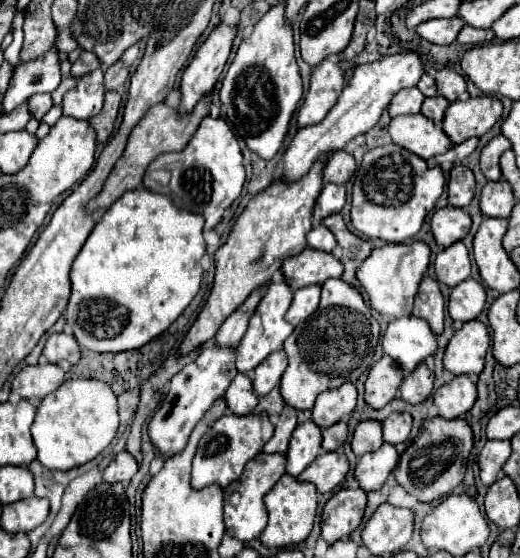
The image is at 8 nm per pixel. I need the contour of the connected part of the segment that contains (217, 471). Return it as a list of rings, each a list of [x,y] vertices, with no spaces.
[[[267,413],[261,415],[223,415],[217,419],[215,425],[207,429],[197,445],[197,453],[193,459],[193,473],[191,473],[191,487],[203,489],[211,483],[217,483],[221,489],[227,489],[233,481],[239,479],[247,461],[251,461],[257,453],[263,451],[263,445],[273,437],[273,425]]]

